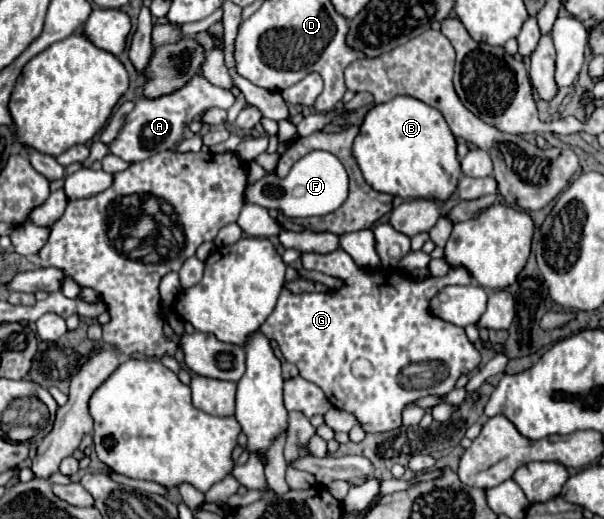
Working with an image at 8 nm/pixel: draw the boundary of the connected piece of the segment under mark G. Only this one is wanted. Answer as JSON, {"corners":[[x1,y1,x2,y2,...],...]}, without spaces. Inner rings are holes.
{"corners":[[336,249,334,253,328,253,328,255,305,253,301,256,301,262,302,266,307,270,328,273,330,276,342,279,344,287,340,287,340,289,334,291,334,293,300,293,300,295,296,295,296,293,292,293,292,291,288,291,288,289,282,289,282,293,280,293,280,297,278,297,278,303,276,303,276,307,274,307,274,311,272,311,272,315,262,323,260,331,262,331,266,337,270,337,270,339,274,339,274,341,278,343,278,347,280,347,284,359,290,361,290,363,294,363,294,365,298,367,300,377,304,377,304,379,310,381,310,383,316,383,316,385,326,393,328,401,330,401,336,409,344,409,344,411,352,413,352,415,358,419,360,427,362,427,366,433,384,433,384,431,400,429,400,427,402,427,402,411,404,411,408,405,412,405,414,401,418,401,418,399,422,399,422,397,428,397,428,395,446,395,446,393,450,393,450,391,454,389,454,385,456,385,456,381,458,381,460,375,468,375,470,371,474,371,474,369,480,365,480,353,478,353,476,347,468,341,464,329,462,329,462,327,456,327,456,325,452,325,452,323,446,323,446,321,434,317,428,309,424,309,424,305,428,305,428,301,438,293,438,289,442,289,442,287,446,287,446,285,470,285,470,283,472,283,472,277,470,277,470,273,468,273,466,269,462,269,462,267,452,267,446,277,428,277,426,281,416,281,414,277,404,275,400,269,390,269,390,271,388,271,388,269,380,269,380,271,372,271,372,273,370,273,370,271,362,271,362,269,356,267,356,263,352,261,352,257,350,257,346,251,342,251,342,249],[364,361,366,361,370,367,362,367]]}

